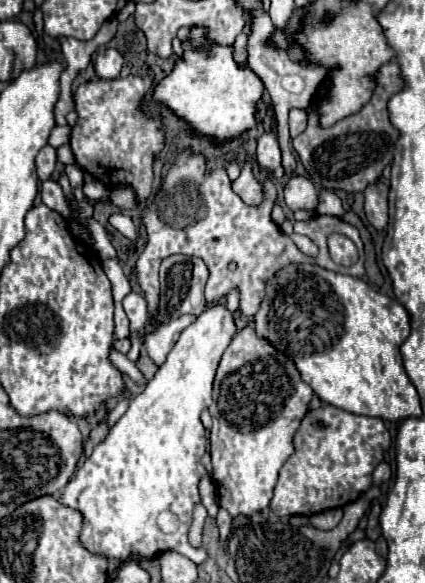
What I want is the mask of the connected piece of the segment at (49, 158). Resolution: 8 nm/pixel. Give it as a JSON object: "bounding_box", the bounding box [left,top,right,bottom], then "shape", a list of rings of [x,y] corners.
{"bounding_box":[35,144,57,182],"shape":[[[47,144],[47,146],[37,154],[37,160],[35,160],[35,164],[37,164],[37,176],[39,176],[41,182],[51,178],[53,170],[55,170],[55,162],[57,162],[57,158],[55,158],[55,148]]]}

